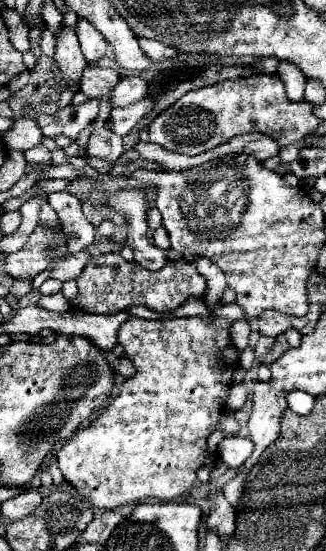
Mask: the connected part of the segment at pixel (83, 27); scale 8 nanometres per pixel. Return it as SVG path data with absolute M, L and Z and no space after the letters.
M78 17L76 33L78 33L86 61L96 61L106 53L106 47L108 47L106 39L102 37L100 31L96 31L96 27L86 17Z

